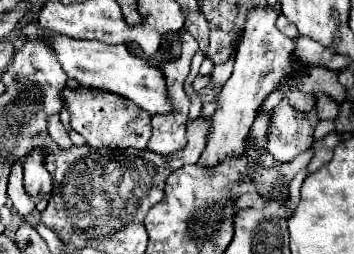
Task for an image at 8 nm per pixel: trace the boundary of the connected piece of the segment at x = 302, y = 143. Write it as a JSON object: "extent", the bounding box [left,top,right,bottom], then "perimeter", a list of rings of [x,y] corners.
{"extent":[266,100,318,162],"perimeter":[[[282,100],[272,110],[272,122],[268,130],[268,144],[266,150],[278,162],[290,162],[298,154],[306,152],[314,138],[314,126],[318,124],[316,112],[296,112],[288,100]]]}

